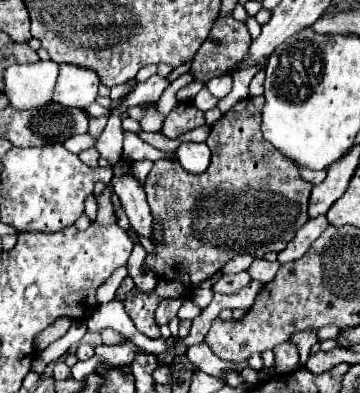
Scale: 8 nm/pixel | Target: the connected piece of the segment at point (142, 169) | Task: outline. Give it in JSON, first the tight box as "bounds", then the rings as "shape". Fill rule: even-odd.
{"bounds":[132,160,154,184],"shape":[[[150,160],[136,161],[132,164],[132,170],[134,170],[134,175],[142,184],[145,183],[145,180],[152,169],[154,162]]]}

